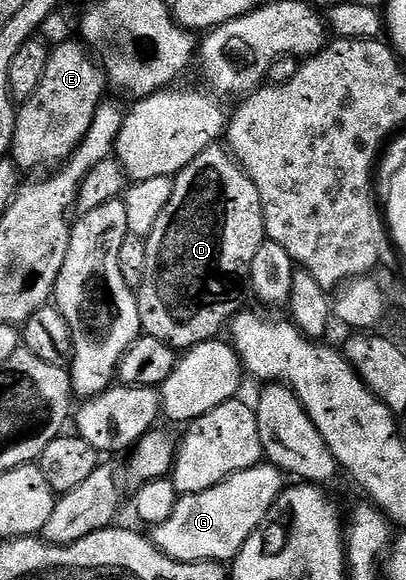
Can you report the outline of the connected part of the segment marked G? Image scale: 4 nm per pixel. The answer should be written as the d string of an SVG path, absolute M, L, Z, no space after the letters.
M261 462L255 468L242 470L226 478L210 490L202 490L202 494L180 496L174 506L174 514L170 514L166 522L157 524L151 529L150 539L164 555L183 564L197 564L203 560L231 562L235 560L245 542L267 521L269 510L276 504L276 499L284 493L285 487L285 473L270 463Z

